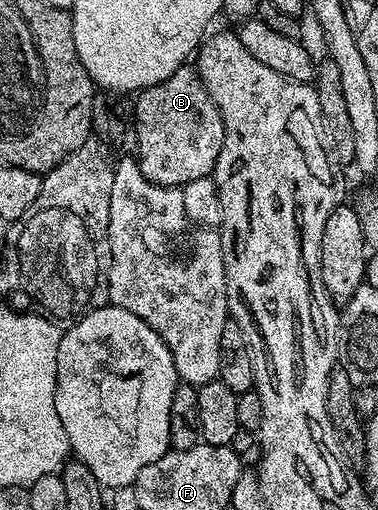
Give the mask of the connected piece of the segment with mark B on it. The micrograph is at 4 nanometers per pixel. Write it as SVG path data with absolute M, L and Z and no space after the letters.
M186 65L175 69L175 73L171 77L167 77L167 81L159 81L155 85L146 87L144 91L140 92L136 96L137 104L134 105L133 111L131 110L131 119L133 125L133 134L135 136L135 147L137 143L137 152L135 152L136 158L141 165L141 175L147 177L147 181L152 183L158 183L164 187L176 187L180 188L182 185L189 183L193 179L204 179L212 176L213 166L215 161L219 157L221 152L221 146L223 145L223 137L225 136L225 121L221 117L221 110L213 103L213 98L207 93L207 89L203 85L200 75L192 66Z

